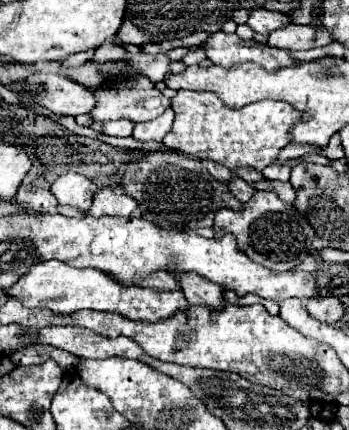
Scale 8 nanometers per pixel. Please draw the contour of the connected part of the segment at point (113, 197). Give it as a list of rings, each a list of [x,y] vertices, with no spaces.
[[[102,186],[98,190],[98,194],[94,196],[94,202],[88,210],[76,210],[76,208],[66,208],[66,206],[58,206],[58,214],[64,214],[64,216],[70,216],[70,218],[84,218],[84,216],[94,216],[94,218],[100,218],[100,216],[122,216],[122,218],[128,218],[136,212],[138,208],[138,202],[130,196],[126,196],[124,192],[120,190],[112,190],[110,186]]]

